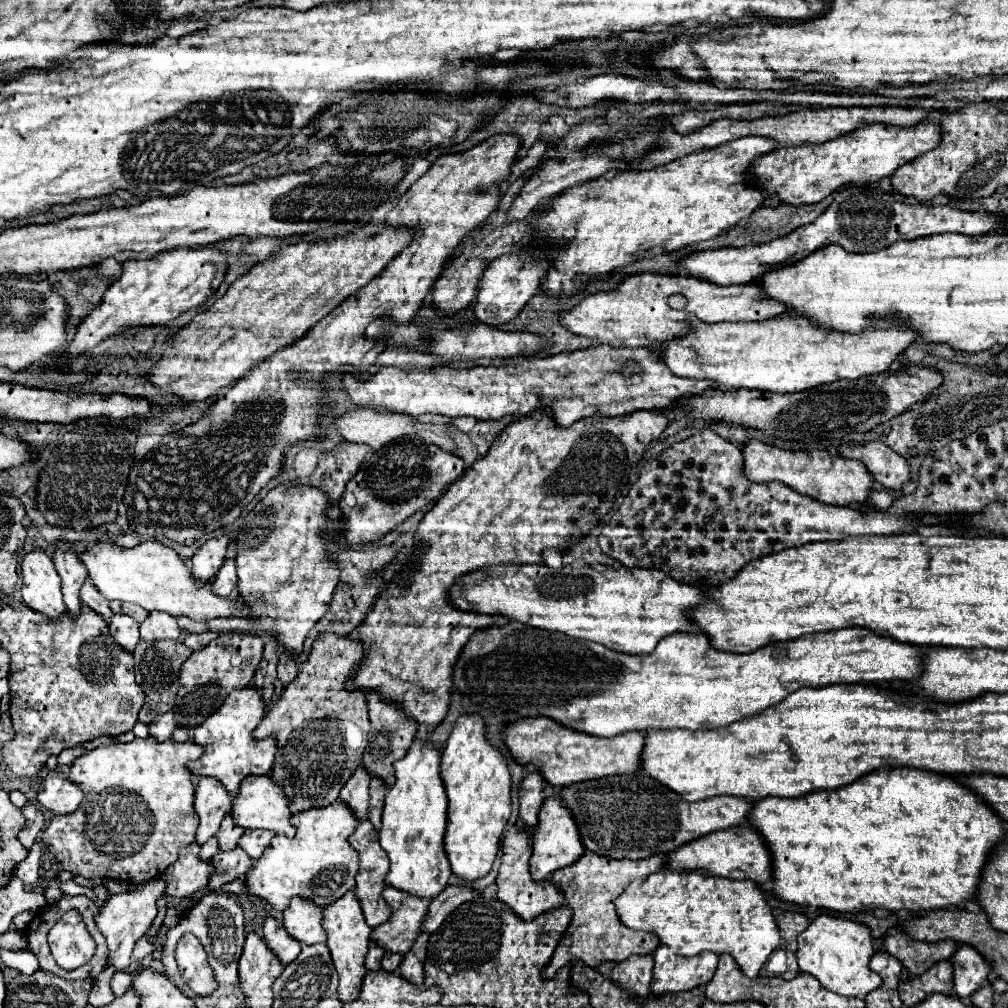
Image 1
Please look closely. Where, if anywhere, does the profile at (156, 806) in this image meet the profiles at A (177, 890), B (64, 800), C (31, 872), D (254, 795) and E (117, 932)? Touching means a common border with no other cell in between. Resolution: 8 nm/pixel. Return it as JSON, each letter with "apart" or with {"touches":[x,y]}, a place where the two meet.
{"A":{"touches":[176,858]},"B":{"touches":[79,803]},"C":{"touches":[43,844]},"D":"apart","E":{"touches":[149,879]}}

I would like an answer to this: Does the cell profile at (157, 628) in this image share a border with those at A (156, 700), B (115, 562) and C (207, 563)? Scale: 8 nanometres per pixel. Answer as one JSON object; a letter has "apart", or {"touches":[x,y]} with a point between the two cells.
{"A":{"touches":[159,638]},"B":{"touches":[166,613]},"C":"apart"}

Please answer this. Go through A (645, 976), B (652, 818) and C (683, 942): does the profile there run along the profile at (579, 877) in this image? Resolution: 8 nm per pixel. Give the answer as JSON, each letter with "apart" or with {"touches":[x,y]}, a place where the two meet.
{"A":{"touches":[623,959]},"B":{"touches":[624,858]},"C":{"touches":[618,912]}}

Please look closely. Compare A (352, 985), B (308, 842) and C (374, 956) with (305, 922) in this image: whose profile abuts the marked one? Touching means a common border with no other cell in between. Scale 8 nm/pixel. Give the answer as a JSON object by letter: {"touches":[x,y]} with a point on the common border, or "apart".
{"A":{"touches":[322,925]},"B":{"touches":[303,898]},"C":"apart"}

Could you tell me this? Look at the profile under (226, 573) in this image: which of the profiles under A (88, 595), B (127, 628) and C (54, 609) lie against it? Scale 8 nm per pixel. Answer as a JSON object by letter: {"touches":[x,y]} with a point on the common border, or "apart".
{"A":"apart","B":"apart","C":"apart"}

